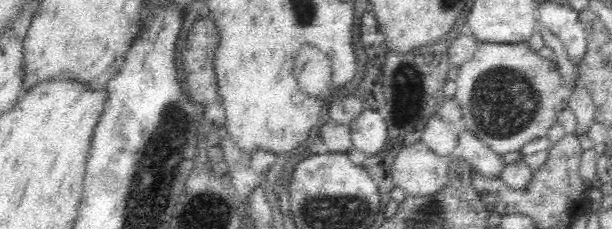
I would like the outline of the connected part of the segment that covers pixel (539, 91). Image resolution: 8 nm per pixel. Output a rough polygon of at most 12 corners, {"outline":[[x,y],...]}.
{"outline":[[526,42],[479,43],[458,67],[465,130],[500,157],[570,98]]}

